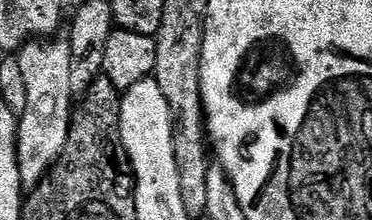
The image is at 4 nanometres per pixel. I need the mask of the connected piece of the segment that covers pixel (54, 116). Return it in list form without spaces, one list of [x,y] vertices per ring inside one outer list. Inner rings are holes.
[[[37,39],[30,41],[18,53],[22,75],[26,78],[26,111],[19,114],[18,117],[16,154],[20,168],[20,183],[28,191],[35,189],[40,184],[41,179],[51,171],[53,165],[64,154],[64,148],[68,142],[68,129],[72,126],[74,94],[70,83],[70,43],[67,39],[56,40]]]

